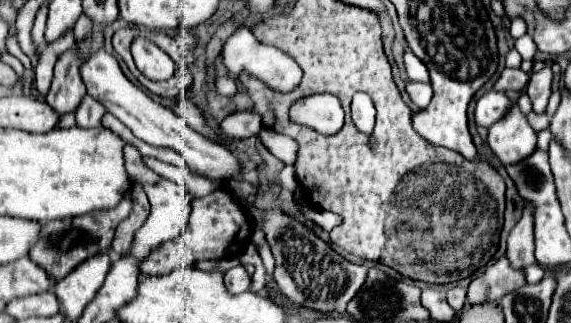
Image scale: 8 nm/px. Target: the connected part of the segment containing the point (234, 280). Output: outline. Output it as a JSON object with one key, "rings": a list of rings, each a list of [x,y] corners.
{"rings":[[[234,266],[224,274],[224,284],[232,294],[242,294],[250,290],[250,276],[244,266]]]}

